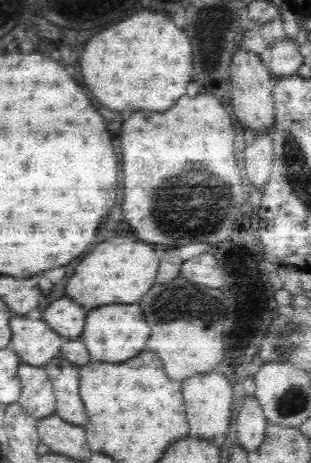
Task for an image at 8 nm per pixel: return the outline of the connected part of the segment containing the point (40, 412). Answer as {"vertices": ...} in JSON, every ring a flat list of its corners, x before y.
{"vertices":[[26,363,20,365,18,373,21,394,18,404,22,405,24,412,39,420,54,415,56,395,45,368]]}

